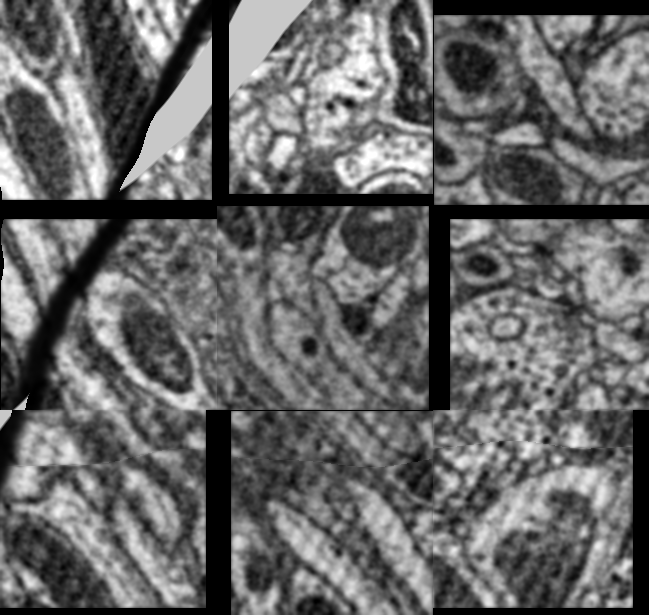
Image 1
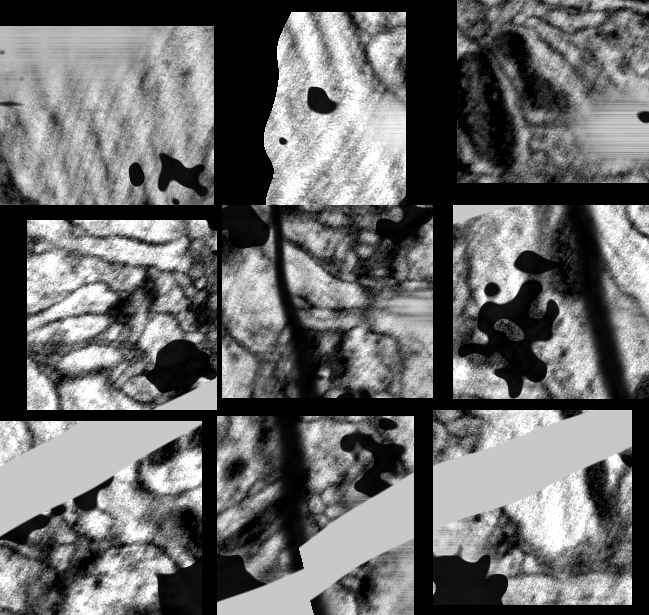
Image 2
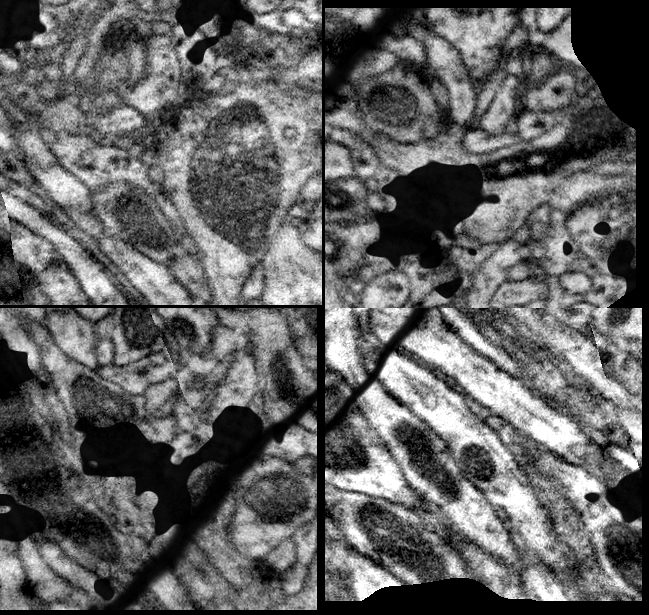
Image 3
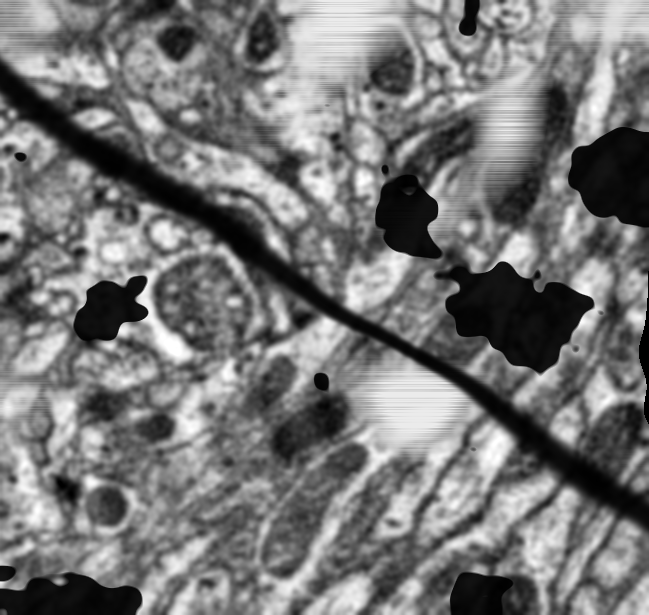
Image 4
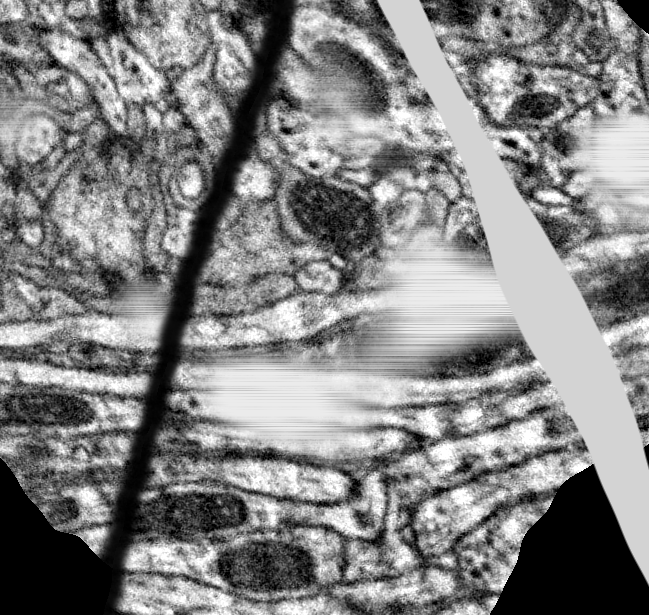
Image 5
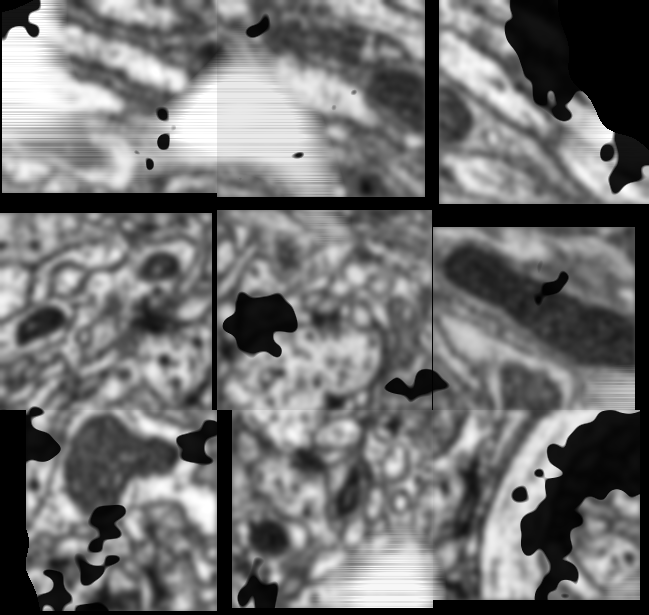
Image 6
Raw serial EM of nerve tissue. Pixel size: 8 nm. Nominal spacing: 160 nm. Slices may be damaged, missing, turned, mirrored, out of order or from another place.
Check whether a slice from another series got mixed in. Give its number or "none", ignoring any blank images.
2

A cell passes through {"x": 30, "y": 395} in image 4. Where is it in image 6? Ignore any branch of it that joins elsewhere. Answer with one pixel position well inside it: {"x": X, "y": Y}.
{"x": 610, "y": 558}

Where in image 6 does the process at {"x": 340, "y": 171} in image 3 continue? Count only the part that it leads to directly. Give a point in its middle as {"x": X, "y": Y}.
{"x": 347, "y": 432}

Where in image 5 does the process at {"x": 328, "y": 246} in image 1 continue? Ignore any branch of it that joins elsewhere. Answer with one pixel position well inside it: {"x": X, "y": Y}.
{"x": 250, "y": 180}

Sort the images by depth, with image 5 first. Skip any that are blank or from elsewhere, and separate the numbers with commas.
5, 3, 1, 4, 6

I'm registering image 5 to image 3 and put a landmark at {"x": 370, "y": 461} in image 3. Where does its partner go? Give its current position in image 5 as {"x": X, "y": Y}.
{"x": 227, "y": 558}

